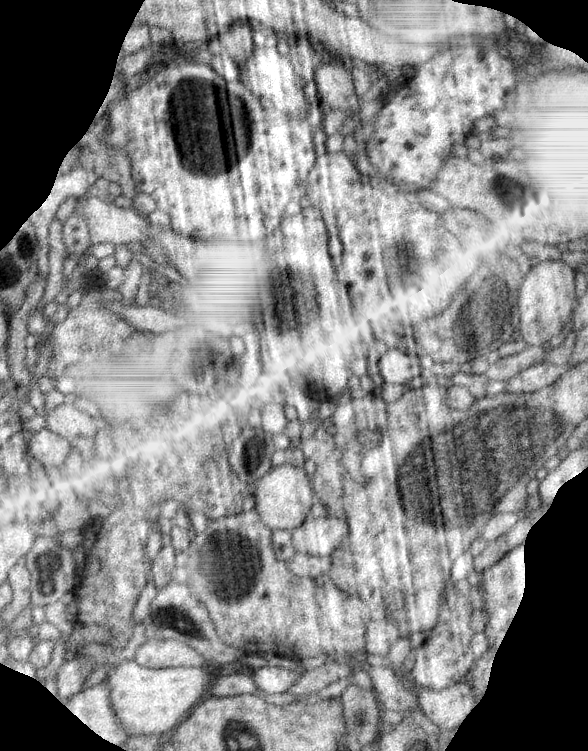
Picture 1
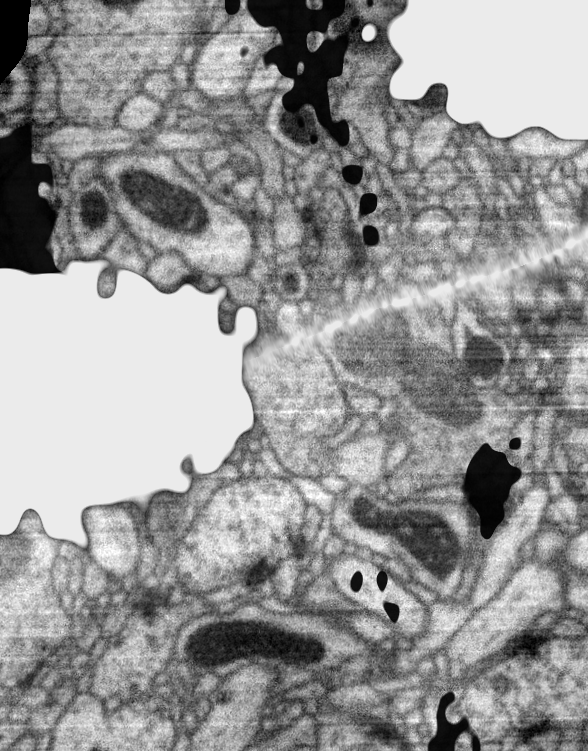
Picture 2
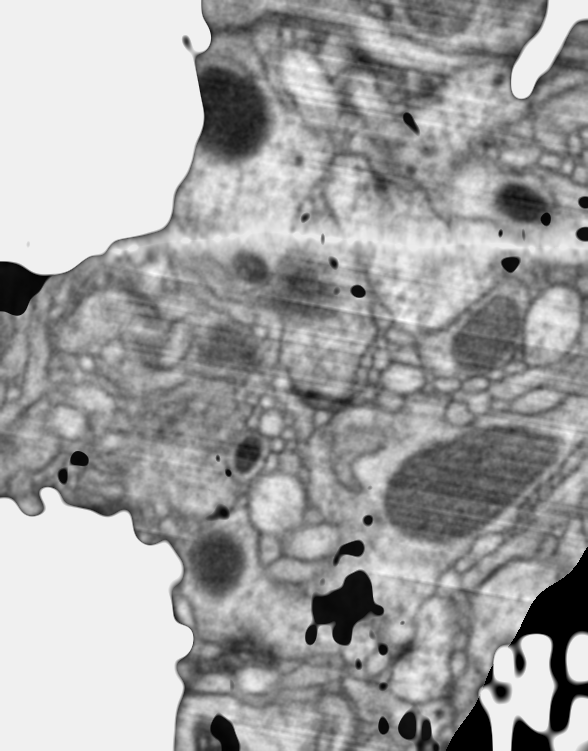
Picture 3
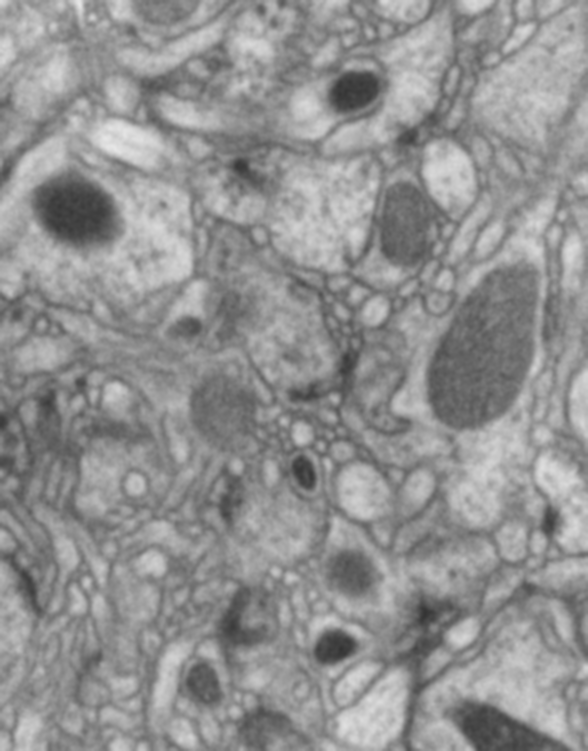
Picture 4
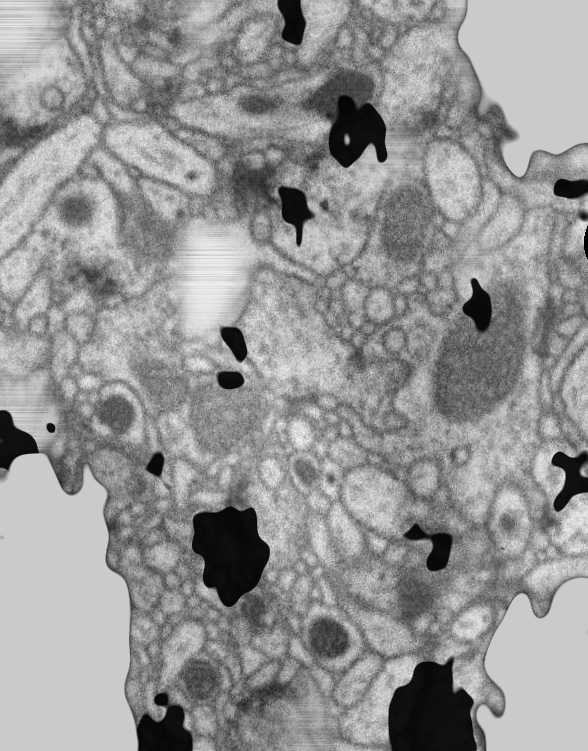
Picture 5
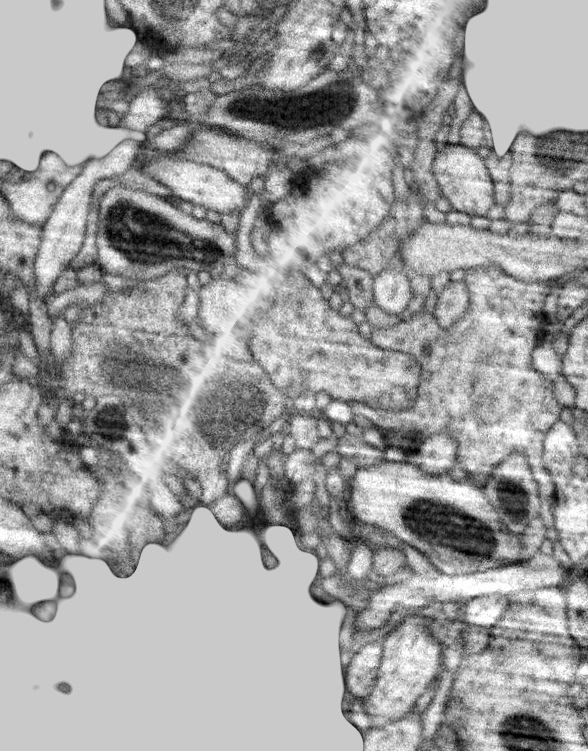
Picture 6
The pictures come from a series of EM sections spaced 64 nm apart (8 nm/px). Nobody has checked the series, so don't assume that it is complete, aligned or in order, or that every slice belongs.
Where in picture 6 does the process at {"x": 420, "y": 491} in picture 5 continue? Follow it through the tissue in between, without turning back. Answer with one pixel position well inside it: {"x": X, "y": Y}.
{"x": 436, "y": 455}

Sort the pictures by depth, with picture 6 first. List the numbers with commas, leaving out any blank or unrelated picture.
6, 2, 5, 4, 3, 1

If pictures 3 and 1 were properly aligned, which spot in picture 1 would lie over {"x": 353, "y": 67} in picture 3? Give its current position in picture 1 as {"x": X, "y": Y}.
{"x": 328, "y": 66}

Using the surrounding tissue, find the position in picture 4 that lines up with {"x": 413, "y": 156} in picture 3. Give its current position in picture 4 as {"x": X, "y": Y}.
{"x": 246, "y": 125}

